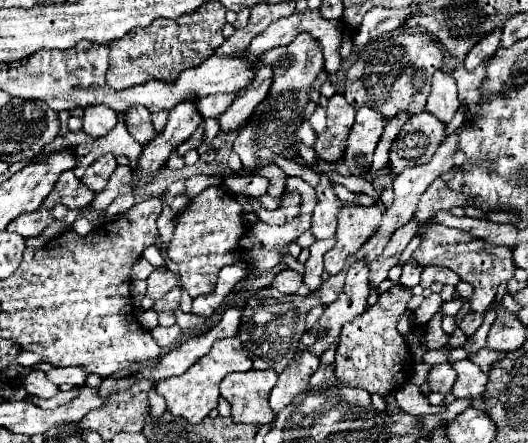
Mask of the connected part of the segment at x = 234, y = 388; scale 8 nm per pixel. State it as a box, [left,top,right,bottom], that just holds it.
[220,369,278,425]

